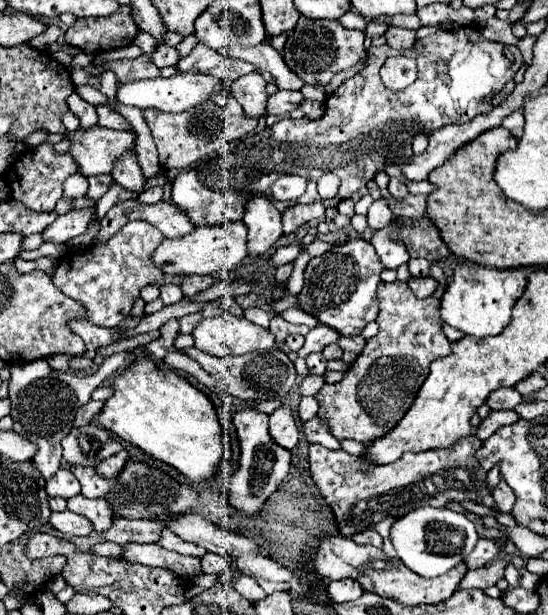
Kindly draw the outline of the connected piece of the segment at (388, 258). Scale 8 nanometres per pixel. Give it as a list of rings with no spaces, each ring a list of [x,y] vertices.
[[[394,218],[388,226],[376,230],[370,240],[370,244],[376,248],[376,254],[380,256],[384,268],[398,268],[410,260],[404,244],[400,244],[400,240],[396,240],[398,222],[400,220]]]

